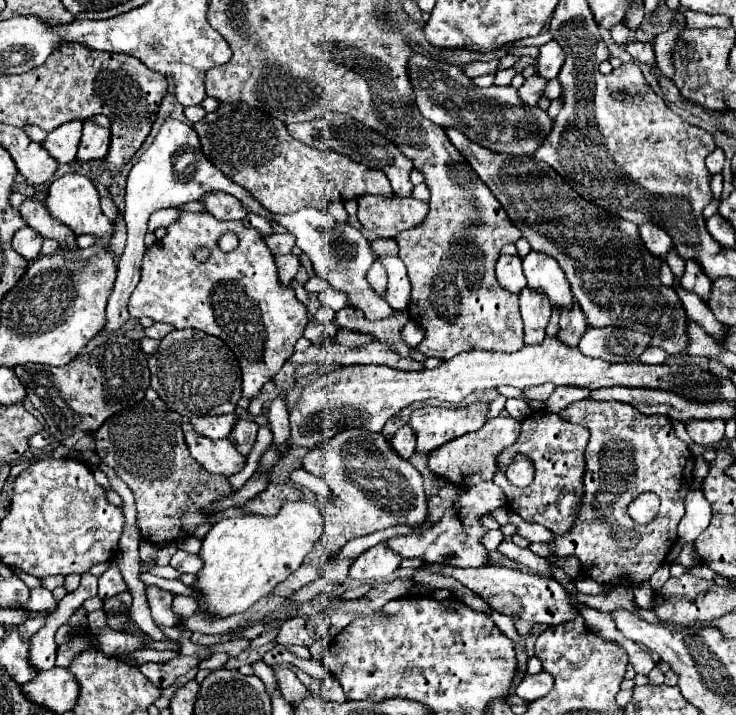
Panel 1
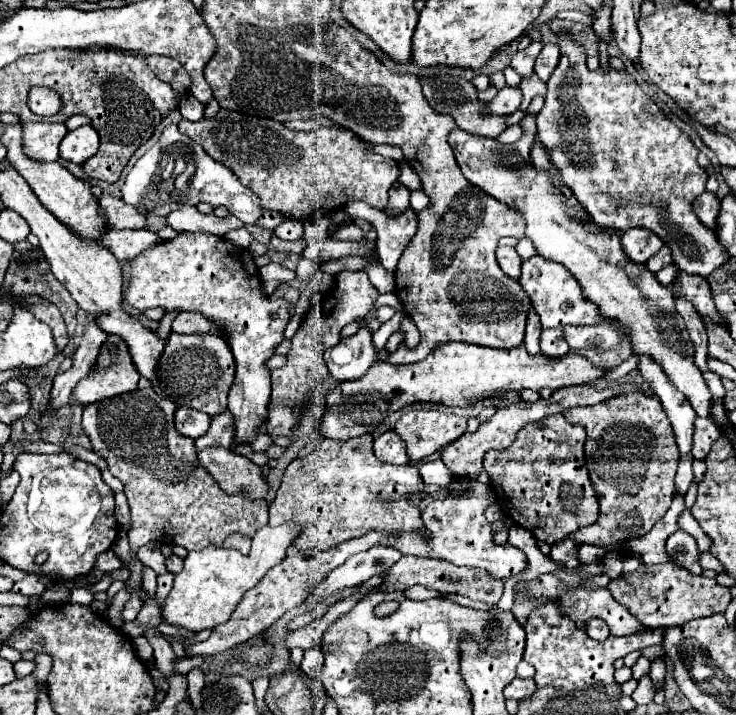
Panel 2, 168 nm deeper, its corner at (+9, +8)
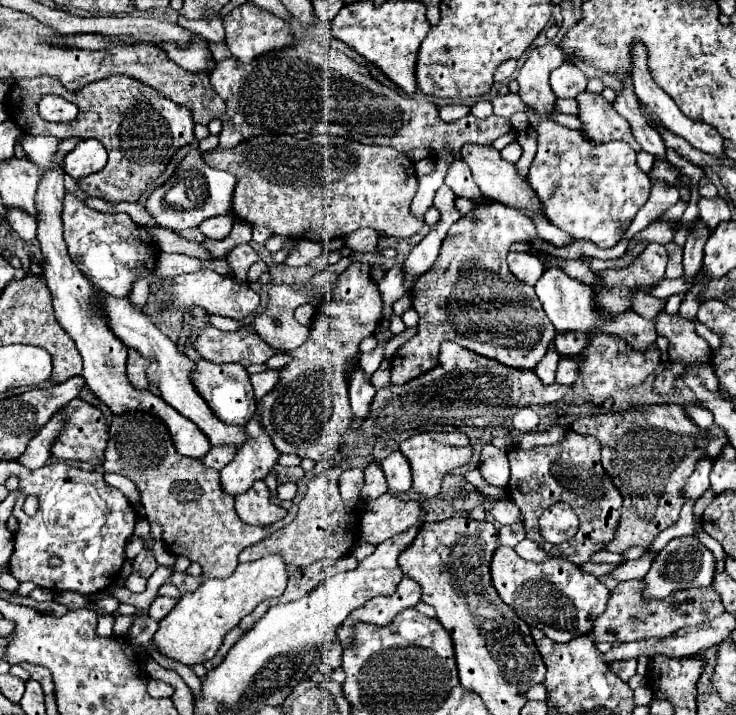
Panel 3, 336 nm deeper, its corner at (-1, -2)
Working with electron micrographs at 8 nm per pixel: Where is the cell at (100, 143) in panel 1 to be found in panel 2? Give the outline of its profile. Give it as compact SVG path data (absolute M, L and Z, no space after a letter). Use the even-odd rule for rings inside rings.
M80 126L64 136L60 144L60 158L74 164L84 164L98 152L98 144L98 132L92 126Z

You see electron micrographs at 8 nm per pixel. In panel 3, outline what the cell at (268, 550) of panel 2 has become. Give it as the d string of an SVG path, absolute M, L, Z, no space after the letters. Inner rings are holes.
M278 552L262 556L254 562L238 564L236 572L228 578L202 576L202 584L178 600L172 612L160 622L160 628L152 640L164 656L170 656L186 666L202 664L216 654L224 636L262 600L280 596L286 588L286 580L286 562Z

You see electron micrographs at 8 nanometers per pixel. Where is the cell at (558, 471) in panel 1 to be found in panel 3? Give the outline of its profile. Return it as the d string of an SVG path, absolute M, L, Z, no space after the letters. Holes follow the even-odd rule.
M568 430L562 442L552 446L536 446L532 450L514 448L508 452L508 460L510 482L506 486L506 492L524 516L526 538L538 542L552 556L568 556L568 560L572 560L574 564L588 562L594 552L602 550L614 538L620 520L622 496L600 464L600 442L596 438ZM556 502L570 504L580 518L580 528L574 538L558 546L544 542L538 528L538 518L542 516L542 512Z

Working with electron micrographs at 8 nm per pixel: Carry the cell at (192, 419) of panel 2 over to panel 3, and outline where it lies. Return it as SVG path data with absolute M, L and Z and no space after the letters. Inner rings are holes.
M26 134L22 138L22 148L24 148L28 160L32 160L36 166L42 168L36 200L50 200L50 204L46 204L46 202L36 204L38 241L44 259L44 278L46 278L46 284L52 292L52 306L54 306L56 318L58 318L60 326L72 336L80 356L84 358L82 376L84 376L86 384L90 386L90 390L114 414L128 412L132 408L154 412L168 426L172 440L174 440L174 446L182 456L202 458L210 450L208 436L204 436L196 428L196 424L192 424L188 418L184 418L176 410L172 410L160 396L154 396L148 390L142 390L142 392L134 390L132 384L128 382L128 378L126 378L126 352L128 352L128 348L108 330L106 318L104 318L100 304L98 304L98 292L88 282L88 278L84 278L80 274L80 270L76 268L76 264L68 256L68 250L66 250L66 244L62 238L62 220L60 220L62 198L64 198L64 168L62 168L62 164L54 164L54 158L58 154L58 144L60 144L60 140L56 140L54 136L30 136L30 134Z

